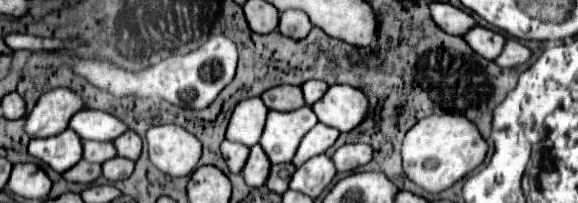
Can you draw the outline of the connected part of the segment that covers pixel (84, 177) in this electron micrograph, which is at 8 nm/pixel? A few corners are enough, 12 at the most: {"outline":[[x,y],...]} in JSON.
{"outline":[[81,159],[63,173],[71,183],[91,185],[101,165]]}

